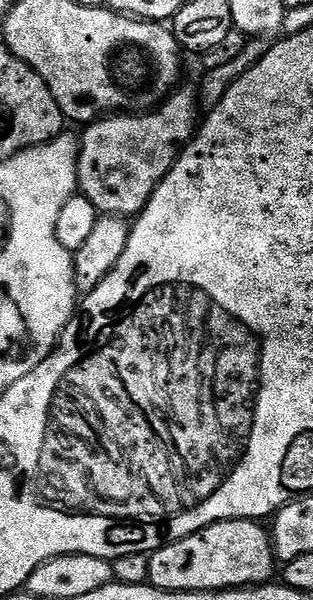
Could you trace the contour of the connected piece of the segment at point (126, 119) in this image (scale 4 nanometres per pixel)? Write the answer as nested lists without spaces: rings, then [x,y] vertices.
[[[183,87],[177,88],[175,91],[168,94],[164,98],[163,102],[156,106],[151,111],[145,111],[143,113],[122,113],[119,115],[105,115],[89,124],[88,129],[84,133],[84,137],[79,138],[80,142],[80,158],[78,159],[78,189],[79,192],[86,199],[90,199],[90,203],[94,203],[97,213],[101,215],[107,215],[110,217],[122,217],[125,219],[135,218],[146,207],[146,203],[154,195],[154,191],[158,187],[158,183],[162,183],[162,179],[172,170],[172,164],[176,161],[180,155],[180,150],[184,149],[188,142],[196,136],[198,128],[198,117],[196,121],[196,112],[201,112],[202,106],[200,104],[200,98],[197,90],[183,89]]]

